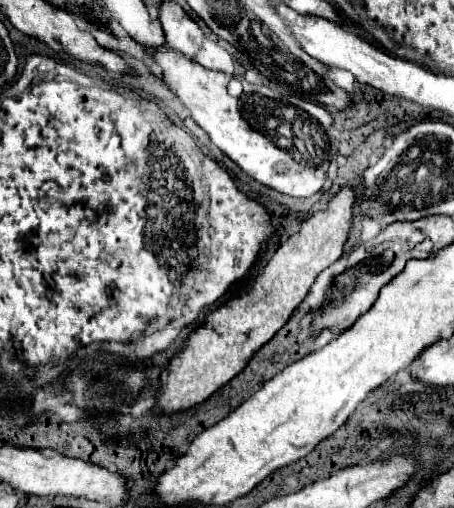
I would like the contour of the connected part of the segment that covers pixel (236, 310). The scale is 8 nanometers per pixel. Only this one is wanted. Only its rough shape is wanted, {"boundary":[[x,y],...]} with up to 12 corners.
{"boundary":[[341,188],[161,374],[161,412],[207,400],[341,258]]}

